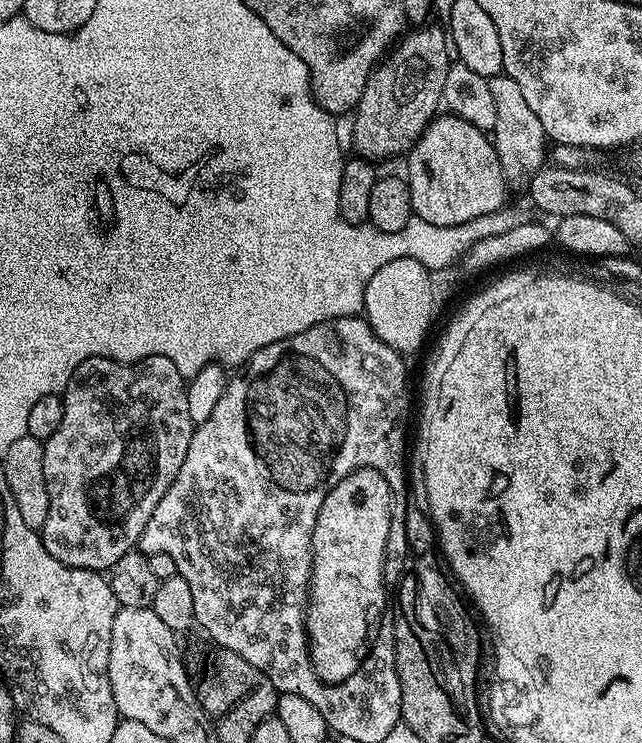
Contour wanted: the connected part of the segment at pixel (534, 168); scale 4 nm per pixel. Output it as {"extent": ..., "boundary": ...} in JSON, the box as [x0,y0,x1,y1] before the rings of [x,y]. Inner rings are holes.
{"extent":[490,75,550,185],"boundary":[[[506,75],[493,76],[490,79],[490,94],[494,97],[494,106],[498,109],[498,122],[494,122],[494,130],[490,139],[496,146],[496,153],[502,162],[504,178],[509,185],[527,185],[534,173],[539,172],[546,164],[546,153],[550,144],[542,130],[542,122],[534,115],[534,110],[526,102],[518,82]]]}

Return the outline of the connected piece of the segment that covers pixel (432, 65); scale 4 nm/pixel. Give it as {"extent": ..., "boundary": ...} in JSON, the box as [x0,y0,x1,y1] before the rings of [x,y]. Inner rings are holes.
{"extent":[351,22,450,162],"boundary":[[[433,22],[425,23],[423,26],[413,27],[411,30],[405,31],[401,35],[400,39],[396,41],[394,47],[377,63],[376,67],[373,68],[371,74],[368,76],[368,81],[364,87],[364,93],[360,101],[356,103],[354,109],[354,115],[351,117],[352,120],[352,144],[356,147],[355,155],[365,160],[371,160],[373,162],[381,162],[380,160],[388,160],[391,156],[403,157],[405,154],[411,152],[413,144],[420,135],[426,130],[428,123],[441,111],[442,101],[444,98],[444,87],[446,86],[446,70],[450,63],[450,36],[443,27],[440,28]]]}

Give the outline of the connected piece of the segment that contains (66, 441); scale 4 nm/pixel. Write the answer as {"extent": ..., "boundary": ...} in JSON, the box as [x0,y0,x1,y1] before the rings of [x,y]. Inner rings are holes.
{"extent":[39,356,194,573],"boundary":[[[91,356],[86,362],[72,371],[70,382],[62,393],[64,409],[62,410],[62,422],[58,430],[50,434],[50,438],[43,441],[44,453],[42,454],[42,474],[46,474],[46,486],[50,494],[50,510],[46,510],[46,522],[39,529],[40,540],[66,566],[75,568],[88,568],[91,572],[103,573],[111,570],[114,562],[122,558],[122,554],[133,551],[139,545],[142,538],[142,530],[146,530],[146,522],[150,522],[150,514],[154,514],[154,506],[162,502],[162,494],[170,490],[174,478],[178,478],[178,470],[182,470],[182,462],[186,462],[186,450],[190,450],[190,438],[194,431],[194,425],[190,418],[190,402],[188,401],[188,385],[186,378],[178,374],[178,366],[170,362],[170,358],[161,356],[148,356],[144,360],[137,360],[135,364],[123,364],[110,358]]]}

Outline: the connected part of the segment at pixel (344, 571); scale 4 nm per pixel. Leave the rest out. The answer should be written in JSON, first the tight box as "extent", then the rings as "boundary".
{"extent":[304,477,388,684],"boundary":[[[346,477],[340,482],[336,500],[328,500],[328,508],[332,508],[332,512],[324,512],[324,524],[316,524],[316,532],[312,535],[312,579],[304,626],[306,647],[316,677],[324,684],[338,684],[363,665],[374,632],[372,619],[388,604],[382,556],[384,539],[388,535],[388,488],[384,488],[384,480],[349,480]]]}

